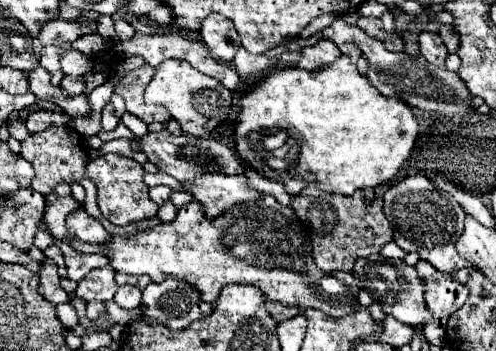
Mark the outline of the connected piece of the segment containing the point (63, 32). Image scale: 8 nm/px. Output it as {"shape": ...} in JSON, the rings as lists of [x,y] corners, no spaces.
{"shape":[[[80,16],[74,18],[74,20],[56,18],[56,20],[48,22],[48,24],[42,28],[38,40],[40,40],[44,46],[46,46],[46,44],[60,46],[60,44],[64,44],[64,42],[74,42],[74,40],[82,34],[82,28],[78,26],[78,20],[80,20]]]}

